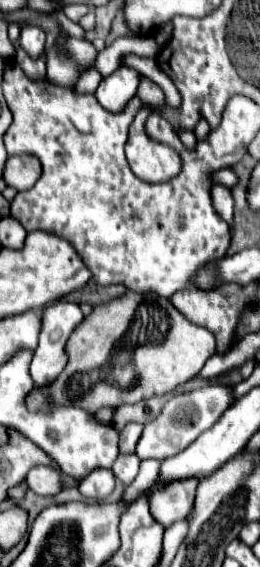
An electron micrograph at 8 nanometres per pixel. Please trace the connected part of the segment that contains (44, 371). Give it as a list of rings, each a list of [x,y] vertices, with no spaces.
[[[57,300],[43,310],[39,346],[33,352],[31,378],[35,384],[51,384],[65,368],[65,342],[83,320],[79,304]]]

